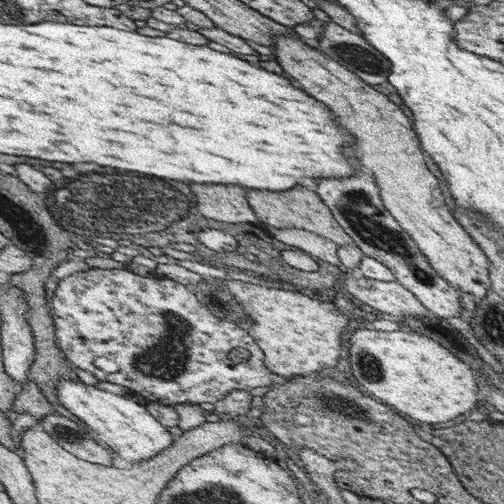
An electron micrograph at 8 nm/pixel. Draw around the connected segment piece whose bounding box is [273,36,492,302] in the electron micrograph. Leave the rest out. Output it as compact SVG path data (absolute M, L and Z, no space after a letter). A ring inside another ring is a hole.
M282 36L274 38L273 50L284 72L300 82L312 98L326 104L336 114L336 120L352 132L356 156L375 178L384 205L412 237L430 266L457 291L474 296L475 302L484 300L492 286L488 255L446 207L440 183L426 165L412 120L388 98L385 89L364 82L316 47Z

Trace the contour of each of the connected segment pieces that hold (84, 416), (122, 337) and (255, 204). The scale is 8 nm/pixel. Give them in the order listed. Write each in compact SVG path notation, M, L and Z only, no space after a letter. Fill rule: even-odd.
M55 376L52 385L57 389L62 406L87 424L102 444L129 463L150 460L174 441L174 436L150 415L145 405L128 400L128 395L114 394L96 388L96 385L85 384L80 379L64 379L61 376Z
M92 268L87 271L77 272L73 275L60 279L52 297L52 318L55 325L55 336L60 352L65 355L68 363L80 370L94 374L100 381L114 382L129 389L134 395L143 397L146 402L160 403L162 405L174 406L176 404L188 403L200 405L202 403L216 404L224 399L226 395L234 390L244 390L250 392L255 388L272 387L276 381L274 374L264 365L264 354L260 347L255 344L254 338L246 333L244 329L234 321L228 321L216 316L215 313L206 308L192 291L189 291L183 284L171 280L164 276L141 276L128 269L100 269ZM234 348L245 348L250 353L250 358L246 362L234 362L228 358L228 354ZM104 356L114 361L120 370L116 373L108 373L94 366L94 359Z
M304 186L290 188L288 192L260 192L260 190L248 190L246 198L250 208L258 215L259 225L270 227L296 227L309 230L320 236L338 243L339 246L353 244L353 240L346 234L346 231L336 222L328 205L320 199L318 194Z

